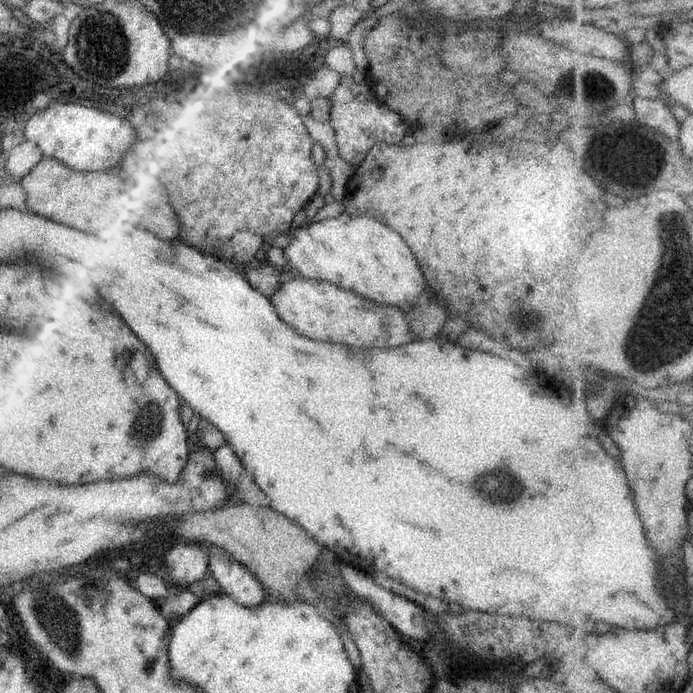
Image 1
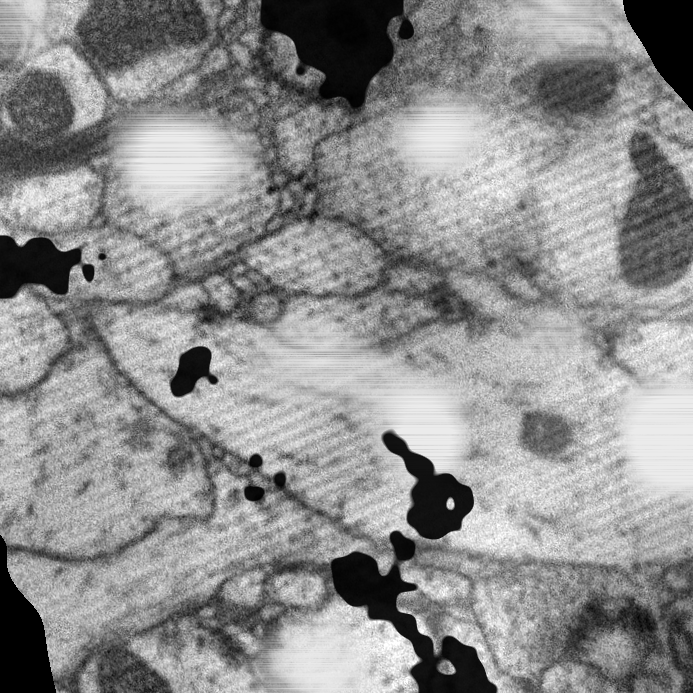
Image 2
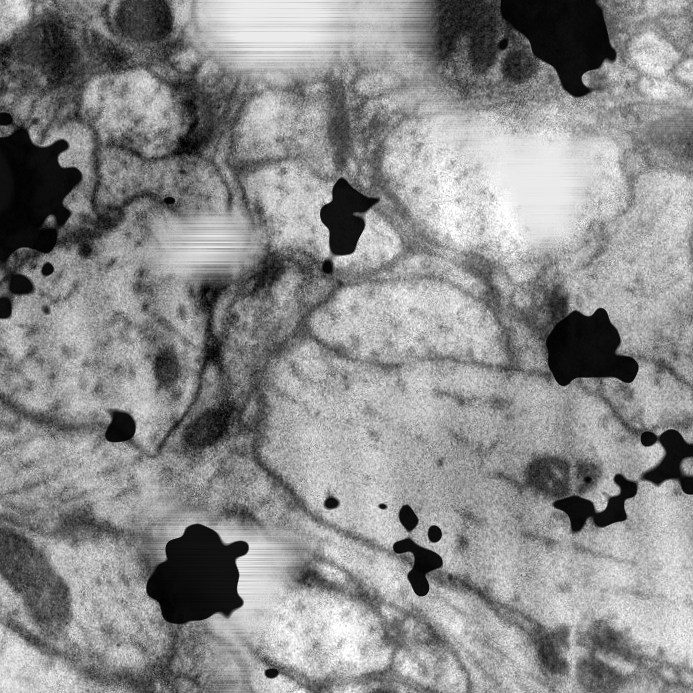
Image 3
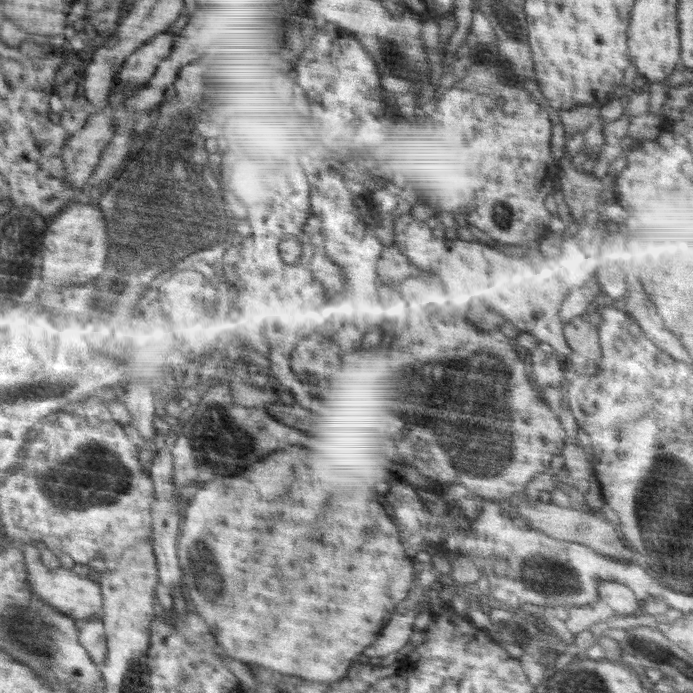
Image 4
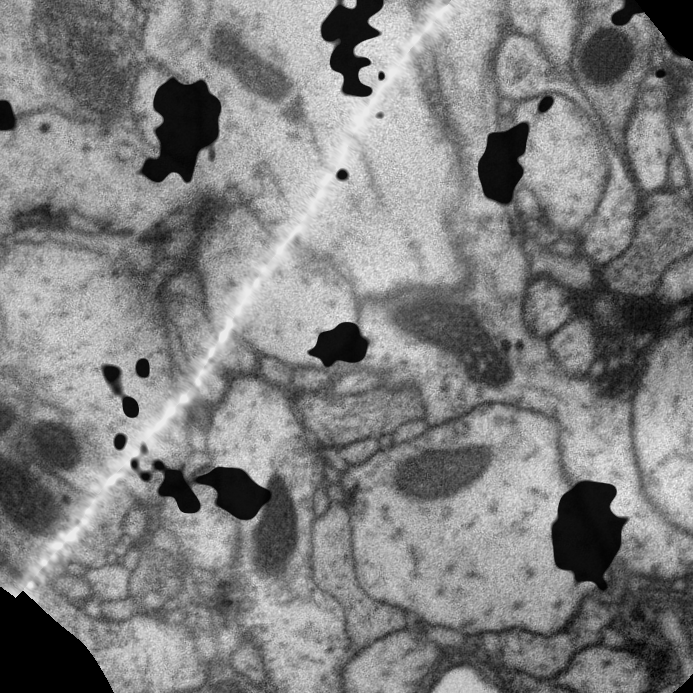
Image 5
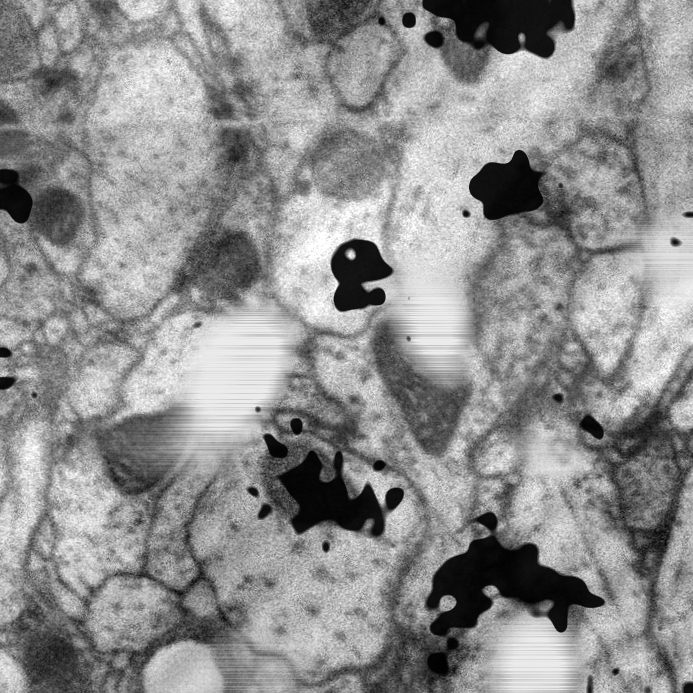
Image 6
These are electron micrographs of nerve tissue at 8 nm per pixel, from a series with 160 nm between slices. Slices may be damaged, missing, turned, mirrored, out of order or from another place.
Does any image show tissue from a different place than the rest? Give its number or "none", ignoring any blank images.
4

